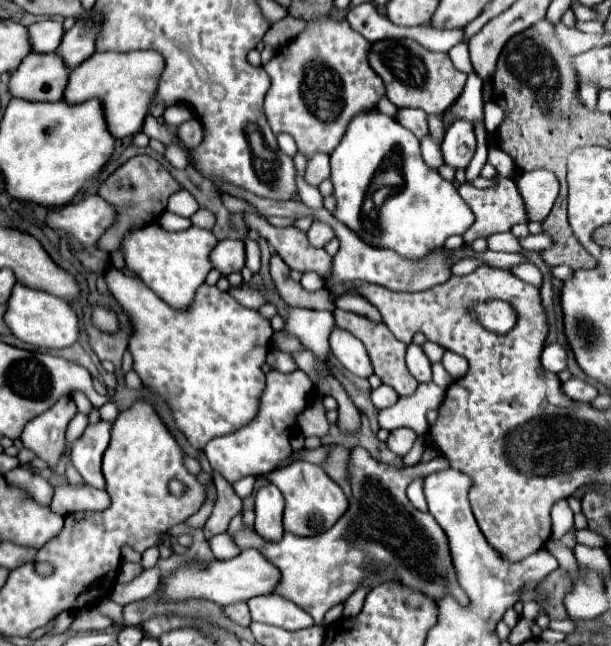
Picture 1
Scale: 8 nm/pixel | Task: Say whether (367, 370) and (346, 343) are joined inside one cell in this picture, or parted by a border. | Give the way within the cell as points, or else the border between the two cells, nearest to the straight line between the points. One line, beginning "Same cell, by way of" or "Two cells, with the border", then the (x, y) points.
Same cell, by way of (365, 363)

